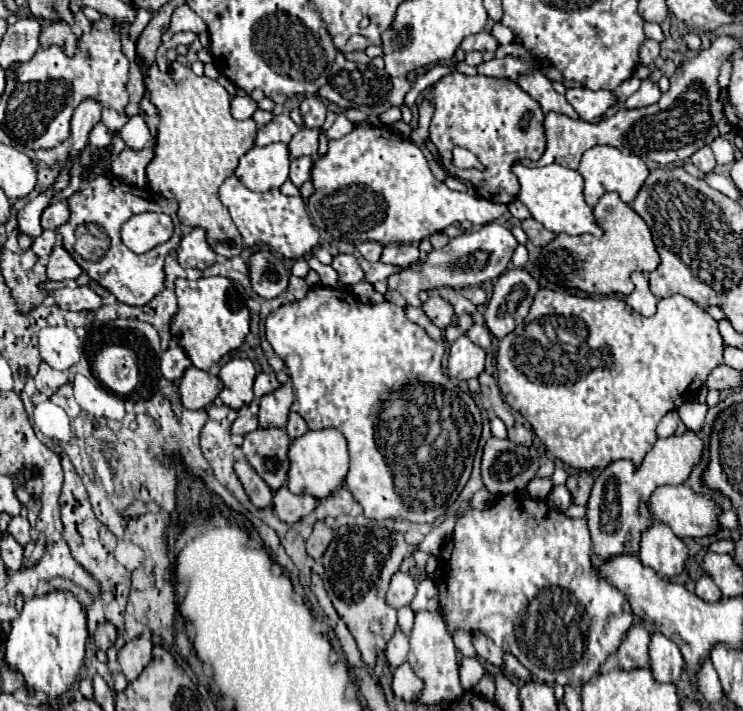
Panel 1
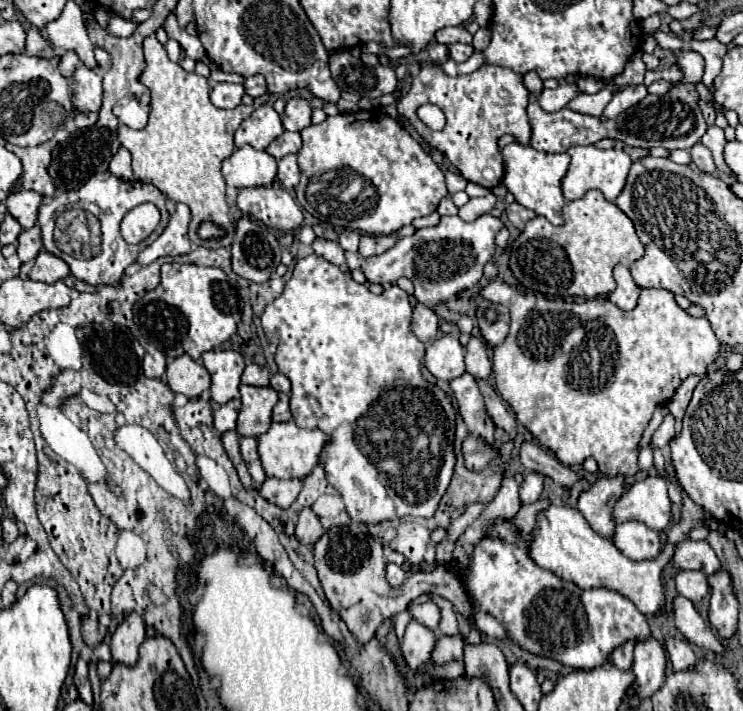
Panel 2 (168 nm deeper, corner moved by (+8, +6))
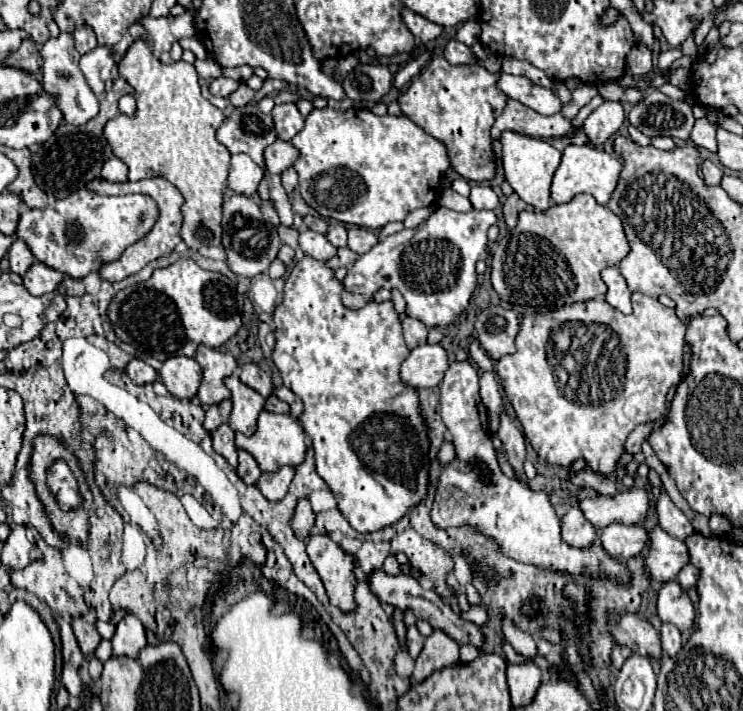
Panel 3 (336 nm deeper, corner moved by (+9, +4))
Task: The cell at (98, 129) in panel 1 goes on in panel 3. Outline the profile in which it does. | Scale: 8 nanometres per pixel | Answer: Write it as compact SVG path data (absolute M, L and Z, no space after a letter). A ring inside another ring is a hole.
M59 33L59 37L51 37L41 47L41 71L43 71L43 89L45 93L55 101L55 105L61 109L65 123L71 125L85 125L89 119L93 119L99 111L99 99L87 85L87 79L83 77L79 69L79 53L73 45L71 33Z

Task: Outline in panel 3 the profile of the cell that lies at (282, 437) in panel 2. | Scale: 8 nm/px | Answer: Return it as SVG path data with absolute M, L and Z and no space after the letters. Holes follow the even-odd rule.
M261 411L257 419L257 431L251 437L245 437L243 433L235 433L235 445L237 449L245 449L253 455L253 459L259 463L261 471L277 471L283 465L297 467L305 459L305 431L301 429L299 421L291 415Z

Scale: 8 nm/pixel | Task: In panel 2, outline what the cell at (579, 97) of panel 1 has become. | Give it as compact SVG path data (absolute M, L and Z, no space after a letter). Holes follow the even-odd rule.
M558 85L556 89L544 89L542 95L538 97L538 103L544 111L548 113L554 113L554 111L560 111L562 107L566 107L574 97L580 95L580 89L578 85Z

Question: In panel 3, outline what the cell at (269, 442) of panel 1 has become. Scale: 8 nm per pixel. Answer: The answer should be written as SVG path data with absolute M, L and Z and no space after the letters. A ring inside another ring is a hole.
M239 451L239 465L237 465L237 475L243 483L247 485L255 485L259 475L261 475L261 469L257 465L257 461L247 453L247 451Z

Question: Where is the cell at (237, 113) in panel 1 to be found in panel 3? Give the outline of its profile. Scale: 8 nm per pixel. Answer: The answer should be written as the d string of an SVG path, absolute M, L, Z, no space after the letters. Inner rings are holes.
M219 77L209 83L209 91L215 97L229 97L229 93L233 93L237 87L239 87L239 83L233 79L227 79L227 77Z

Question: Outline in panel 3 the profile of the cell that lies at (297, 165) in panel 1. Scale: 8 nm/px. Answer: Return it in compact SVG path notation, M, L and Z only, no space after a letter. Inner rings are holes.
M293 167L285 169L285 171L281 173L281 181L283 181L285 191L287 191L287 193L291 193L291 191L297 187L297 173L295 173L295 169L293 169Z

